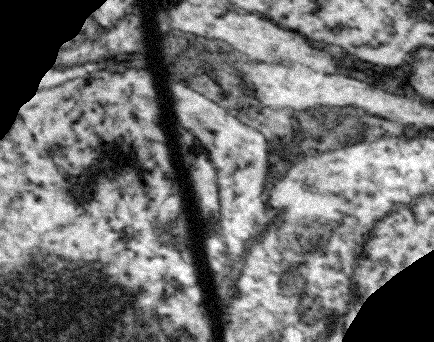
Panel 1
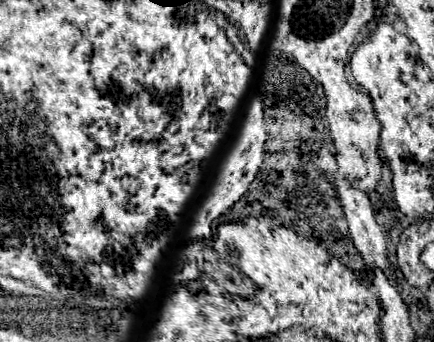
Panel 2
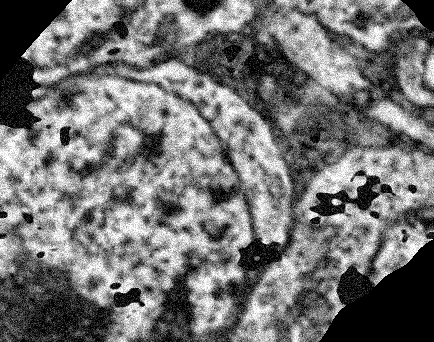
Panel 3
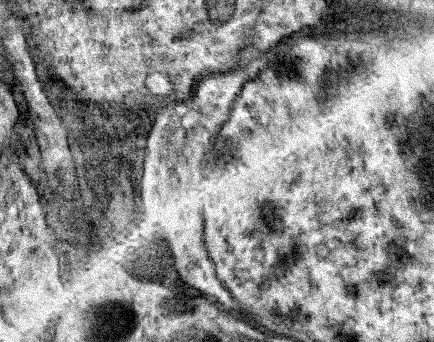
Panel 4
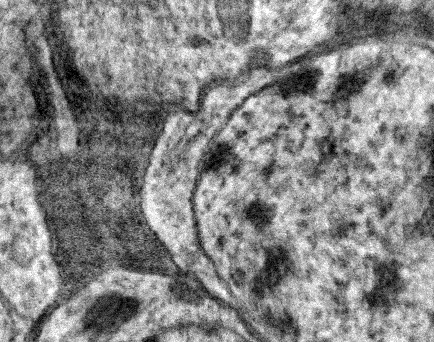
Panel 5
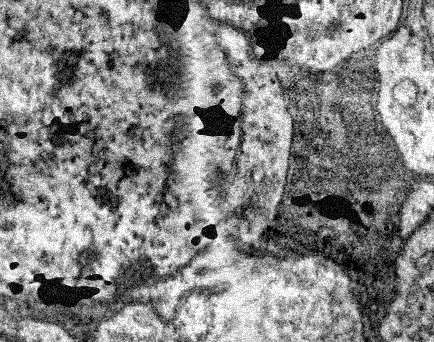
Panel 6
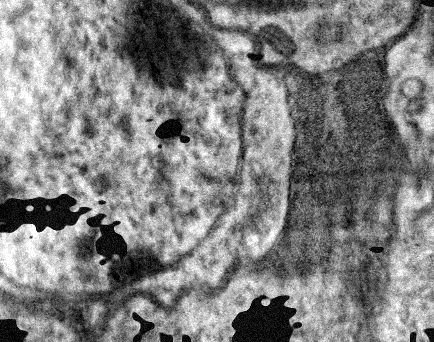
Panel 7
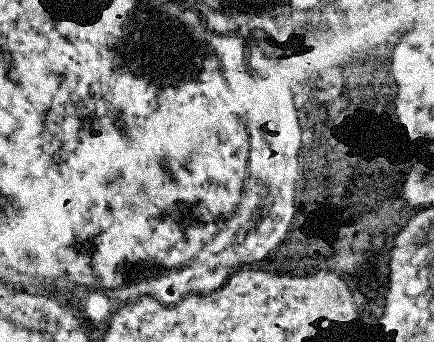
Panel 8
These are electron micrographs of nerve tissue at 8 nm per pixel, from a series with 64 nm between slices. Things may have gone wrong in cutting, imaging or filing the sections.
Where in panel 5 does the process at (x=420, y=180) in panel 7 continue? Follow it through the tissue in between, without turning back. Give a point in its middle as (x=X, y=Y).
(x=16, y=123)

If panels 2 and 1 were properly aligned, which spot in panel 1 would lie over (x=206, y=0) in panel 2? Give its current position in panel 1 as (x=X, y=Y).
(x=82, y=61)

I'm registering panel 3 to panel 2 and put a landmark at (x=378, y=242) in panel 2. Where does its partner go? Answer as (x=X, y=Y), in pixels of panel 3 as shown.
(x=390, y=102)

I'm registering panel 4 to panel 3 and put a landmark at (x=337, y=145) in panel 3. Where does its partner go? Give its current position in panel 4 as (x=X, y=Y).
(x=93, y=113)

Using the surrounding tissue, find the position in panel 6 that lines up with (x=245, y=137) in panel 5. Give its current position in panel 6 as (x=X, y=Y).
(x=195, y=216)

